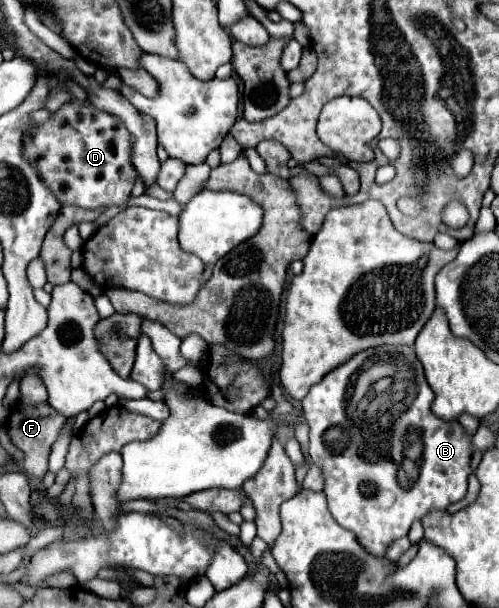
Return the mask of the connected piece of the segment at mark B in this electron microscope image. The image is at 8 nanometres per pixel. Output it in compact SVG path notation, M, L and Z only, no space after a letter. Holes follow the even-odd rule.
M369 348L353 356L347 364L341 364L331 374L327 374L319 384L315 384L309 394L303 398L303 416L309 424L309 456L323 470L325 476L325 496L333 518L351 532L357 534L357 540L367 548L367 552L375 556L385 556L385 550L397 538L407 536L411 524L421 520L431 510L447 510L449 504L459 502L467 494L467 478L473 472L471 456L473 442L465 428L457 422L445 422L431 412L431 404L435 394L423 376L421 362L417 360L413 348ZM365 370L379 370L379 380L365 390L365 394L357 394L353 386L357 378ZM397 398L415 398L413 404L397 416ZM411 430L419 430L423 436L423 454L417 478L409 480L403 472L403 450L405 450L405 434Z

